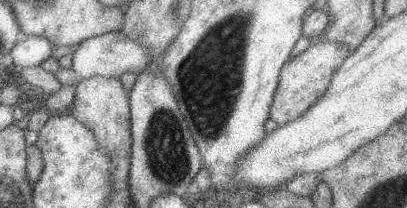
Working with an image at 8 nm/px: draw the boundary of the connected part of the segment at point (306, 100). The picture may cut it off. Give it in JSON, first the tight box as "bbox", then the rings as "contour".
{"bbox":[270,38,352,126],"contour":[[[322,38],[314,40],[304,52],[290,58],[280,72],[279,84],[270,106],[270,119],[276,121],[278,126],[300,119],[308,107],[312,107],[320,95],[324,95],[324,91],[330,87],[332,76],[349,55],[352,55],[352,51],[348,45]]]}

